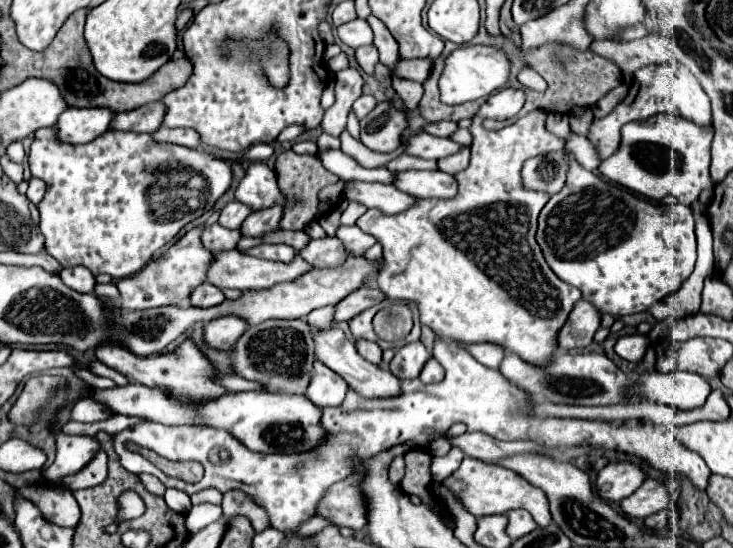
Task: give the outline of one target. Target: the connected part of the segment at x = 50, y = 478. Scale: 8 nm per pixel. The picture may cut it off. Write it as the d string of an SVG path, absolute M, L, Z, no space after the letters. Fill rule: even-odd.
M57 432L57 458L49 468L43 470L43 482L59 484L59 478L79 472L97 450L99 444L95 438L65 436L63 432Z

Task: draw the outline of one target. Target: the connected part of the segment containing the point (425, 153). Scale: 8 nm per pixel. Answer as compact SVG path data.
M421 132L409 138L407 154L419 156L419 158L441 160L441 158L447 158L449 154L457 154L457 150L463 150L463 148L465 148L463 144L457 144L451 138L439 138L439 136Z

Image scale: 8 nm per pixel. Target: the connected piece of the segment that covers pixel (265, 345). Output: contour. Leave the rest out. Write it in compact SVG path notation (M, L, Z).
M267 320L257 326L249 326L235 344L231 358L239 376L265 384L269 392L305 394L315 362L311 330L303 320Z

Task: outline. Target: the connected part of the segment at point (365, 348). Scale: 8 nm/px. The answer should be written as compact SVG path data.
M359 340L359 342L357 342L357 350L359 350L359 354L361 354L365 360L381 366L381 362L383 362L383 350L381 350L377 344L367 342L367 340Z

